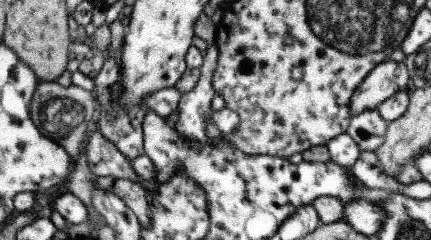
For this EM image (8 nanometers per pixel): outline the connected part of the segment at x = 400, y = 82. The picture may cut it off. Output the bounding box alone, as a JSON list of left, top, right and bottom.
[351,60,411,115]

